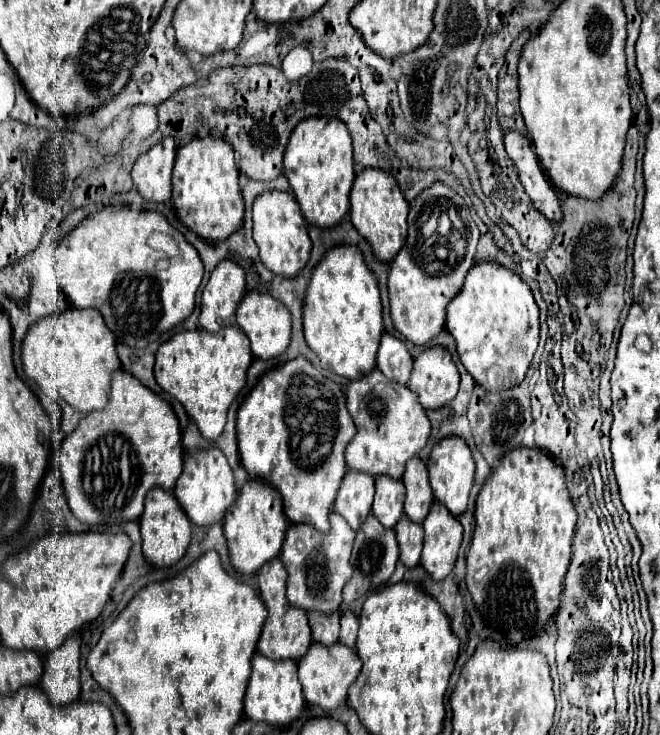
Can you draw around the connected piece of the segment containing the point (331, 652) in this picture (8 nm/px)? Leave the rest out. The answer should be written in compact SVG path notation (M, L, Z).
M312 643L304 659L298 661L298 675L300 683L304 687L304 697L308 703L318 705L322 709L336 709L346 701L348 687L358 679L362 669L362 661L356 655L354 649L348 649L342 643L336 643L334 647L324 647L320 643Z

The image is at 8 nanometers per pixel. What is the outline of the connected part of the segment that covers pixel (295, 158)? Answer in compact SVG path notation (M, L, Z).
M310 117L296 125L284 153L284 173L292 193L300 203L302 215L314 227L334 227L348 213L348 197L354 183L352 139L340 119Z

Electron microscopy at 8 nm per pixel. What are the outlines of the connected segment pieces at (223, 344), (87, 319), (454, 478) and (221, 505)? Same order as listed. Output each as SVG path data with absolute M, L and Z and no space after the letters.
M224 327L218 333L204 329L182 331L170 341L162 343L156 353L154 375L158 385L176 397L186 413L196 421L204 439L214 441L224 431L226 413L246 385L246 373L252 363L248 337L238 327Z
M70 307L64 313L36 321L22 343L24 373L34 379L48 397L62 397L82 413L104 409L110 399L110 379L120 369L116 337L106 327L100 311Z
M446 437L444 441L440 441L432 449L432 455L428 459L428 475L436 501L446 505L452 515L462 515L468 507L468 497L474 483L474 459L468 445L460 437Z
M210 447L196 455L188 455L188 459L184 461L184 471L176 483L174 495L194 525L210 527L214 523L222 523L228 509L232 507L232 503L238 497L232 469L230 469L224 453L218 447Z

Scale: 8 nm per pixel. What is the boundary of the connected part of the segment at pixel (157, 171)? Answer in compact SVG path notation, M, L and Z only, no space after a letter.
M164 137L142 153L132 169L132 181L146 201L166 203L172 195L172 167L176 157L174 137Z

